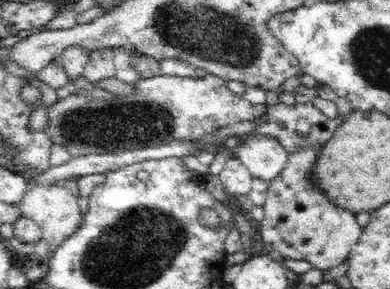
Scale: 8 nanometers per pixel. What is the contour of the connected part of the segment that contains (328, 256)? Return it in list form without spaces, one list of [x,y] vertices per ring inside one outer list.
[[[322,145],[306,146],[288,155],[284,170],[269,181],[267,196],[262,206],[265,216],[255,225],[255,231],[262,237],[263,253],[273,248],[278,250],[284,259],[307,260],[316,270],[326,271],[347,261],[363,228],[356,223],[356,214],[336,206],[309,181],[309,172]]]

